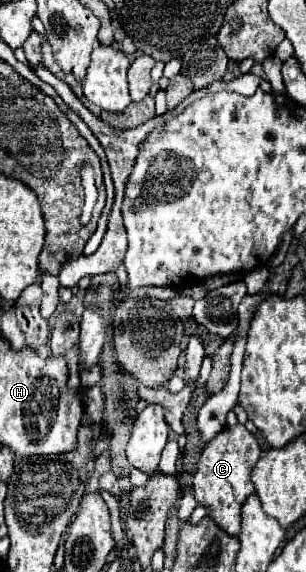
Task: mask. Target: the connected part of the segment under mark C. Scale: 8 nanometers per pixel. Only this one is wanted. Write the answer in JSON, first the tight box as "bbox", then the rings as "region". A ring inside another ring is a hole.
{"bbox":[194,424,260,536],"region":[[[242,424],[236,426],[226,426],[222,432],[212,438],[202,454],[200,462],[196,466],[194,474],[194,498],[198,504],[204,504],[208,508],[208,516],[222,526],[230,536],[240,534],[240,512],[244,500],[254,492],[254,484],[250,480],[250,470],[260,458],[260,446],[254,434],[250,434]]]}

